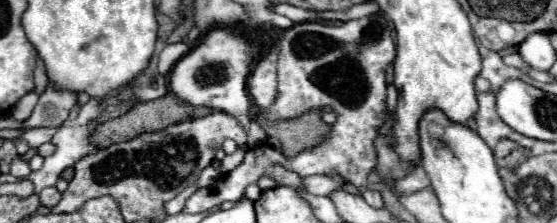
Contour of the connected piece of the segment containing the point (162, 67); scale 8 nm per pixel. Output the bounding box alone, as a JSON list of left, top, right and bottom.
[159,42,195,74]

